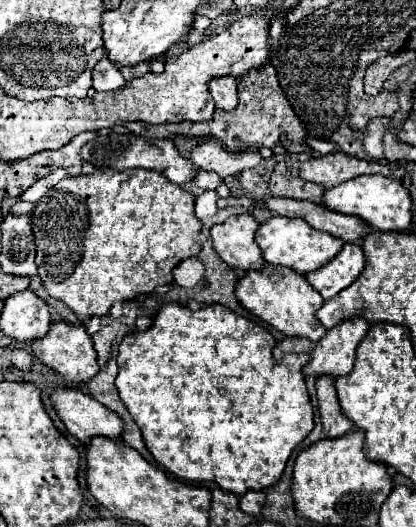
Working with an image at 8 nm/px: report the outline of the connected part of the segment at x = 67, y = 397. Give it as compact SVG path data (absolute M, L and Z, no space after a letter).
M56 388L52 404L68 432L82 444L88 444L94 436L106 436L112 440L122 438L122 418L80 390Z

